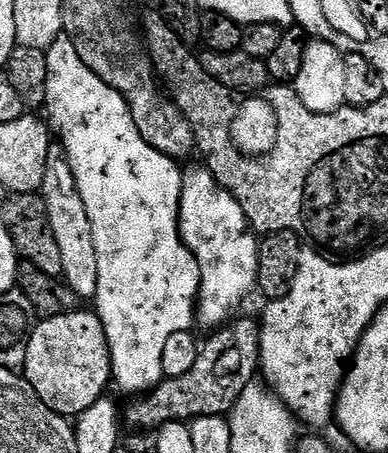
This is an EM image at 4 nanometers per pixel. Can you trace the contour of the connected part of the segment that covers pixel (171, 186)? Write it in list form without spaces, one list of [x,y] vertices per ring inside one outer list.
[[[67,35],[57,37],[45,51],[45,116],[57,133],[63,155],[73,170],[77,190],[81,190],[81,202],[85,202],[89,226],[93,226],[93,246],[97,246],[97,294],[93,311],[99,316],[108,339],[111,379],[115,388],[117,386],[132,396],[145,394],[165,379],[161,358],[169,337],[192,331],[197,324],[201,270],[197,266],[197,258],[193,258],[179,232],[183,168],[141,138],[141,130],[137,130],[137,122],[133,122],[133,114],[125,98],[121,98],[117,90],[97,78],[97,74],[81,62],[77,46],[73,46]]]

